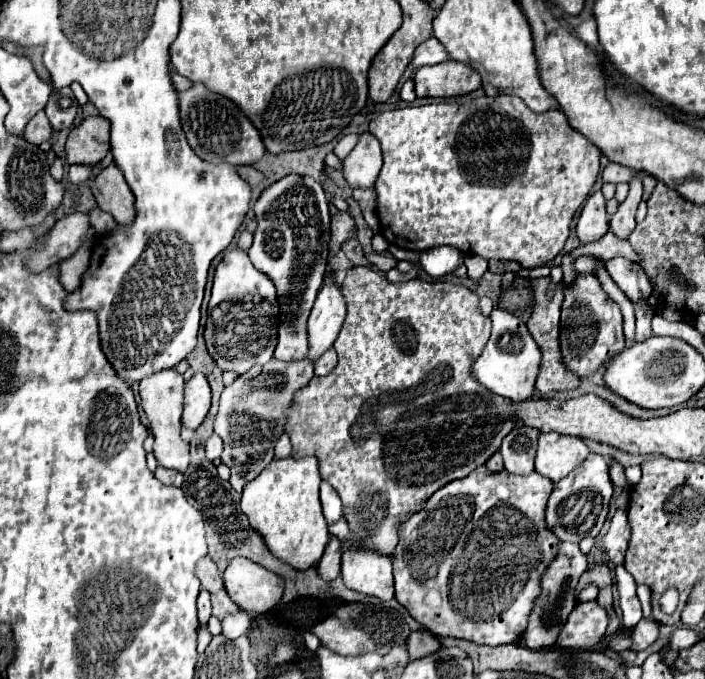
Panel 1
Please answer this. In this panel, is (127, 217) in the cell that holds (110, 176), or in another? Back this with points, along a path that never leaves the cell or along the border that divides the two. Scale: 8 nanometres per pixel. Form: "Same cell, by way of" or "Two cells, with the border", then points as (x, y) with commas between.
Same cell, by way of (116, 197)

